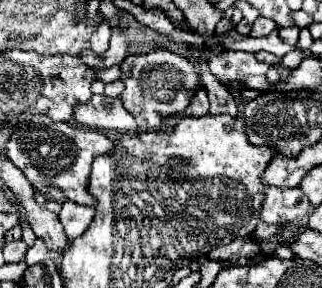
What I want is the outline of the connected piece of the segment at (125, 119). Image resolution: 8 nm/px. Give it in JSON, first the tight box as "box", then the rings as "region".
{"box":[74,95,136,133],"region":[[[92,95],[88,103],[78,103],[74,111],[76,123],[88,129],[100,131],[118,131],[118,133],[134,133],[136,121],[124,109],[120,99],[112,99],[106,95]]]}

